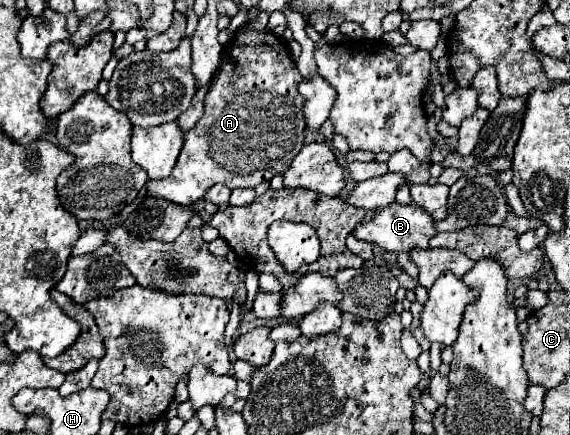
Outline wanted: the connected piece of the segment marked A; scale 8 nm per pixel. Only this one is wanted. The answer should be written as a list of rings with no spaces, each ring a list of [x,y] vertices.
[[[250,27],[238,29],[236,37],[226,45],[222,53],[220,67],[212,77],[212,87],[204,101],[204,115],[186,133],[182,153],[178,157],[172,175],[158,181],[148,181],[146,183],[148,193],[190,207],[194,201],[202,199],[204,193],[216,183],[222,183],[230,189],[238,189],[238,187],[248,189],[248,187],[256,187],[262,181],[270,181],[274,175],[282,175],[304,145],[306,119],[302,113],[304,97],[298,93],[300,81],[302,75],[294,59],[290,57],[288,45],[282,39],[278,41],[268,31],[258,33],[252,31]]]

